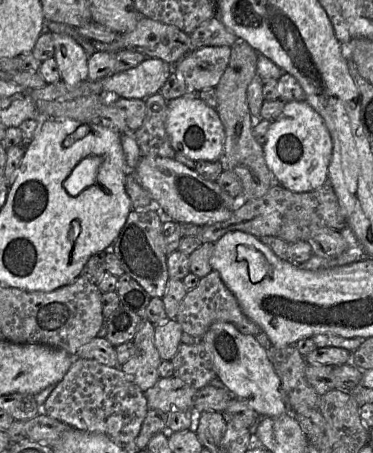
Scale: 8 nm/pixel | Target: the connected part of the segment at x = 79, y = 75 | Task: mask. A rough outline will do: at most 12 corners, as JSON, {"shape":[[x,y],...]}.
{"shape":[[53,33],[61,81],[88,80],[89,55],[69,35]]}

